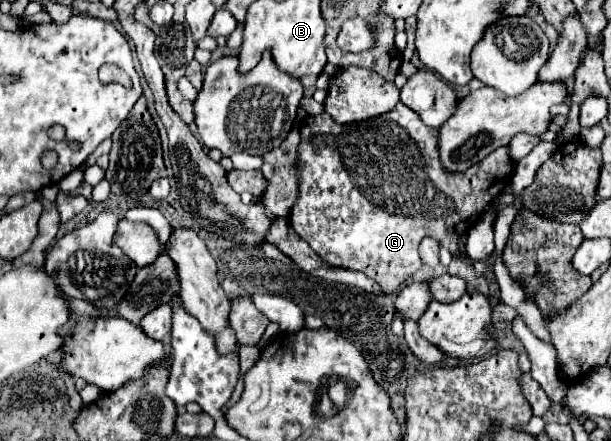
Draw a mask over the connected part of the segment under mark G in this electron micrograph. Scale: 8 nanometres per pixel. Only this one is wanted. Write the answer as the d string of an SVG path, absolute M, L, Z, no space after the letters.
M403 102L383 116L357 124L339 126L327 112L309 116L301 124L299 160L301 196L289 214L293 230L305 238L325 262L367 274L385 294L395 294L399 284L421 268L417 252L421 238L433 236L445 248L457 252L459 236L479 220L487 206L501 194L501 188L509 188L513 176L513 160L507 148L497 148L483 162L473 164L465 172L447 172L439 162L437 130L425 126Z

